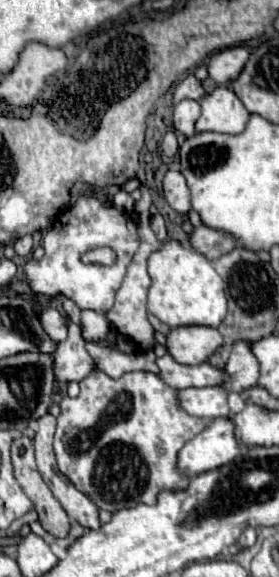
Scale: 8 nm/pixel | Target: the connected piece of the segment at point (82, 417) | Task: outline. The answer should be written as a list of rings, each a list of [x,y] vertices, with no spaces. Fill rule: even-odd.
[[[93,370],[81,382],[81,394],[77,398],[65,396],[61,400],[61,414],[57,416],[57,430],[53,450],[61,474],[65,474],[77,490],[87,494],[99,508],[117,512],[121,508],[133,508],[141,502],[155,504],[161,490],[183,490],[189,480],[177,470],[177,452],[199,434],[209,420],[195,418],[177,406],[177,390],[161,382],[151,372],[127,372],[119,380],[109,378],[101,370]]]

